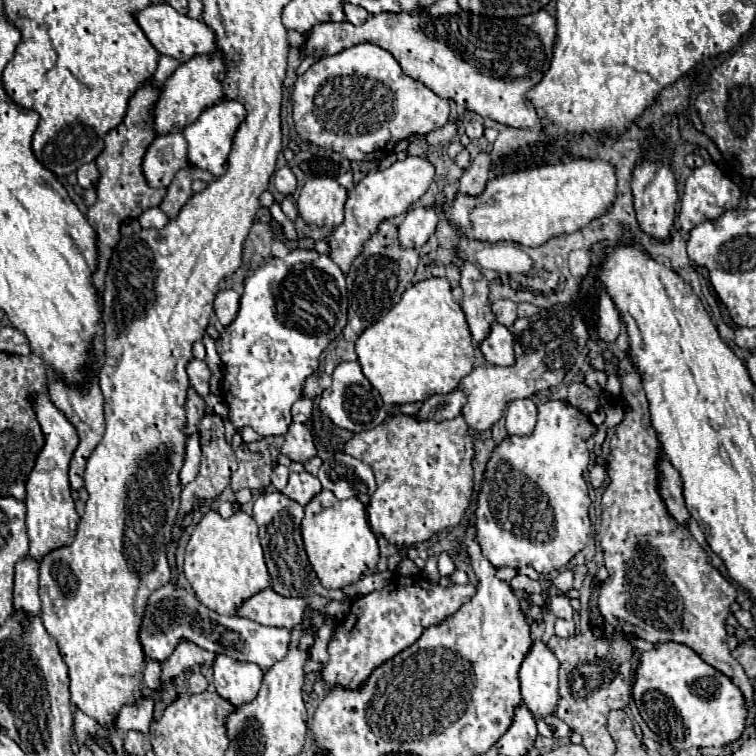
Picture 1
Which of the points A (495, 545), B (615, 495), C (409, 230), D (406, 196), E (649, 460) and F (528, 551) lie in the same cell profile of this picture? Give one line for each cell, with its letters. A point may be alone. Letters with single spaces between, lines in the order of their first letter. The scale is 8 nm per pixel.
A F
B E
C
D

